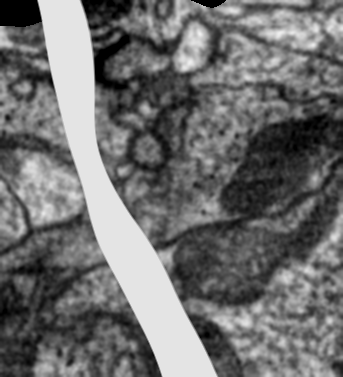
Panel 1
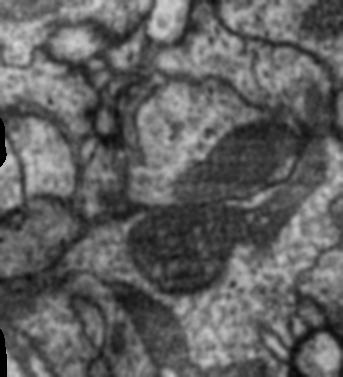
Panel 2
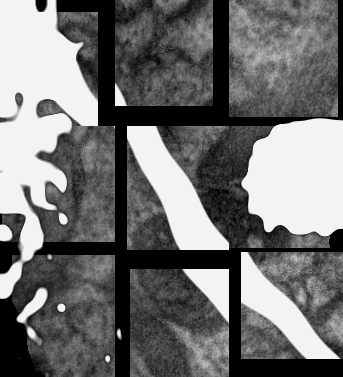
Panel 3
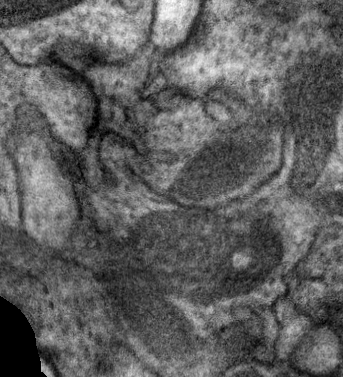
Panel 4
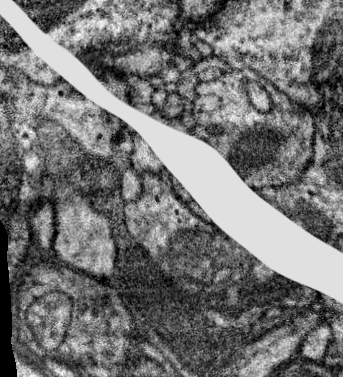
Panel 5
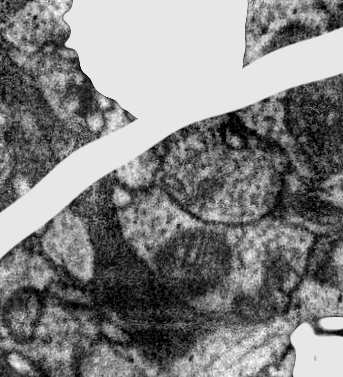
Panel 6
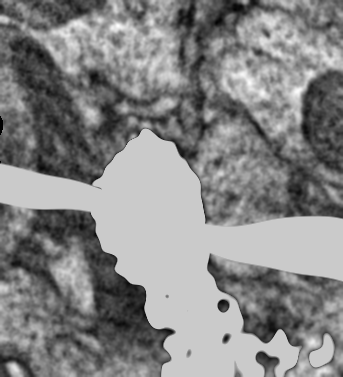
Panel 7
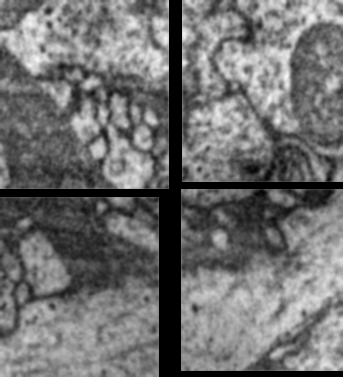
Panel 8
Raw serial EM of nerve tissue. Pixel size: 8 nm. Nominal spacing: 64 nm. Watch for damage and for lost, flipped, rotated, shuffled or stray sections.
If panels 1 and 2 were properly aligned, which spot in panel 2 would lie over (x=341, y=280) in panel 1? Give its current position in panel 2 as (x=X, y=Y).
(x=297, y=261)

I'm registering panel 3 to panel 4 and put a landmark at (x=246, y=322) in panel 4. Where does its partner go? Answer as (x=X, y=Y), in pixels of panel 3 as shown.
(x=248, y=314)

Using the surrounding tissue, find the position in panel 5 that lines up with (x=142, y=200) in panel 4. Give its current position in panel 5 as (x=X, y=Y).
(x=169, y=213)

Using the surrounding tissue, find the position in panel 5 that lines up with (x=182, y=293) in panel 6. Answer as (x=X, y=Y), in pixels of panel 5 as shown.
(x=200, y=299)

